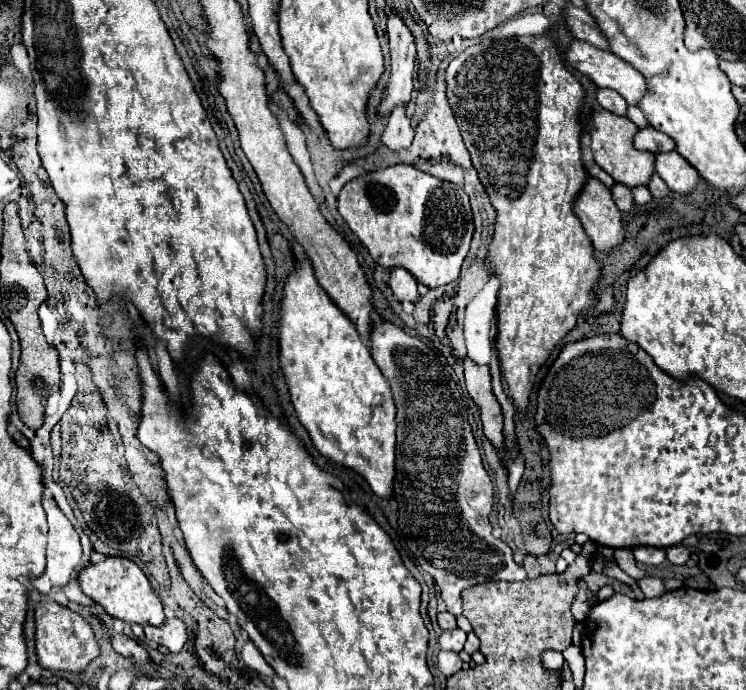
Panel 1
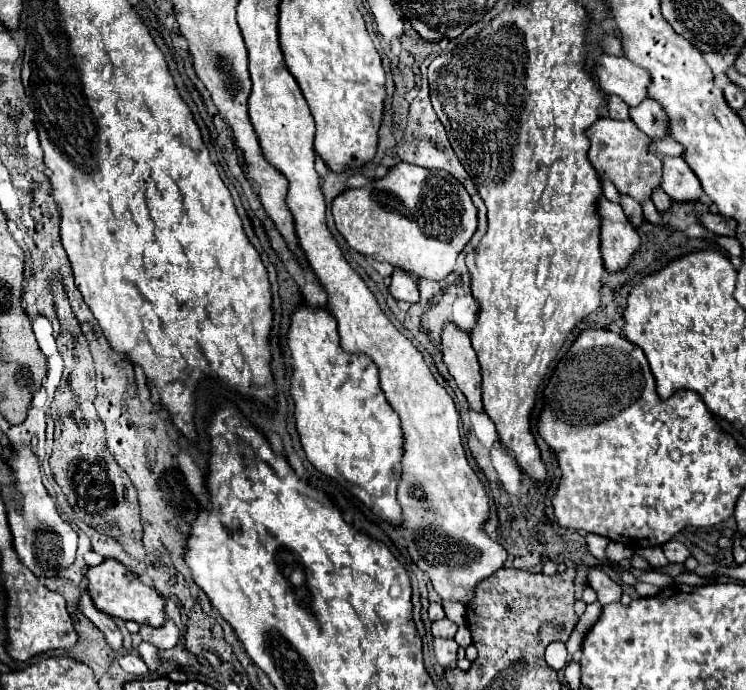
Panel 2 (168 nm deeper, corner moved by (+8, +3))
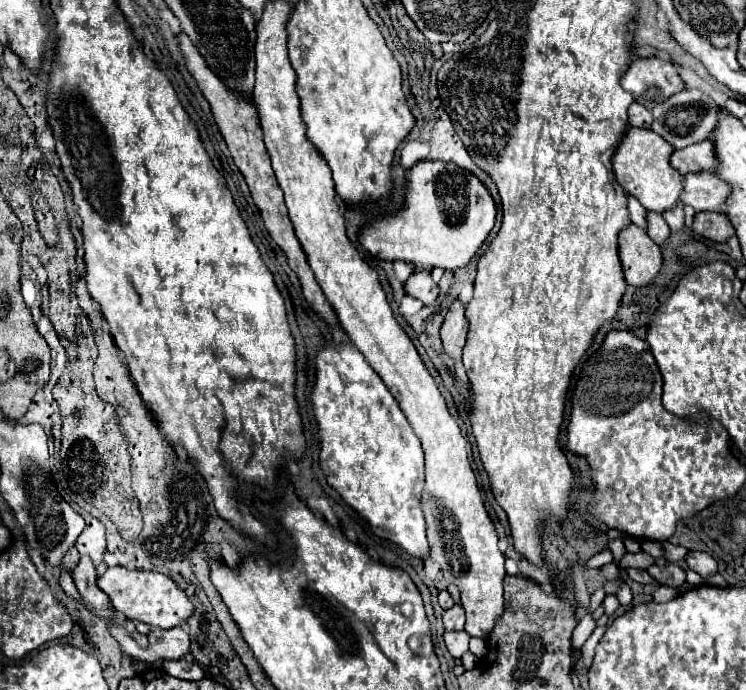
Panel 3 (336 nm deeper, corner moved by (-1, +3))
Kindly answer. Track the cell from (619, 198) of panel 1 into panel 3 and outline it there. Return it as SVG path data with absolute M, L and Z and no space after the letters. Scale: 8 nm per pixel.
M648 213L646 219L648 219L648 229L646 231L648 231L650 239L656 241L662 247L664 241L666 241L666 237L668 237L668 233L670 233L664 217L660 213Z

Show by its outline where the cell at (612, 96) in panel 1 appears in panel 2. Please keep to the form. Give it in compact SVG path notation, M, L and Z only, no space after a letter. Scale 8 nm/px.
M617 95L609 97L607 111L609 111L611 119L621 119L621 121L629 119L629 105L625 105L625 101L621 101L621 97L617 97Z

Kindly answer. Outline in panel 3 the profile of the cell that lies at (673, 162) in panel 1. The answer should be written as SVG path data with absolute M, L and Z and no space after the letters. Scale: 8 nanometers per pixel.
M688 173L684 175L684 189L680 201L696 211L716 211L726 201L730 187L712 173Z

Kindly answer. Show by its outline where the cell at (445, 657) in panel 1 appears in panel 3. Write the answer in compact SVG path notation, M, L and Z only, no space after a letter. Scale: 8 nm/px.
M446 631L444 633L446 649L454 659L460 659L468 651L468 639L470 639L470 635L466 631L454 631L454 633Z

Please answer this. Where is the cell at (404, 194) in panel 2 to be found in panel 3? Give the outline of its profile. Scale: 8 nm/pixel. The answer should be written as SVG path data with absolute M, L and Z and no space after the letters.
M418 161L406 179L406 201L404 207L394 215L384 215L368 225L360 227L358 241L360 245L378 259L386 261L406 261L414 267L440 267L440 269L460 269L466 267L474 257L478 247L486 241L488 233L494 227L496 205L488 189L470 173L456 165L444 161Z

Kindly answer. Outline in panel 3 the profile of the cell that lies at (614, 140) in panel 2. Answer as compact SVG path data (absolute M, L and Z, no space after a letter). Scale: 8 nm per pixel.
M628 127L612 155L612 171L616 181L624 187L626 193L634 195L648 211L664 213L678 201L678 195L682 191L682 175L668 161L672 151L674 147L662 137L658 137L654 131Z

